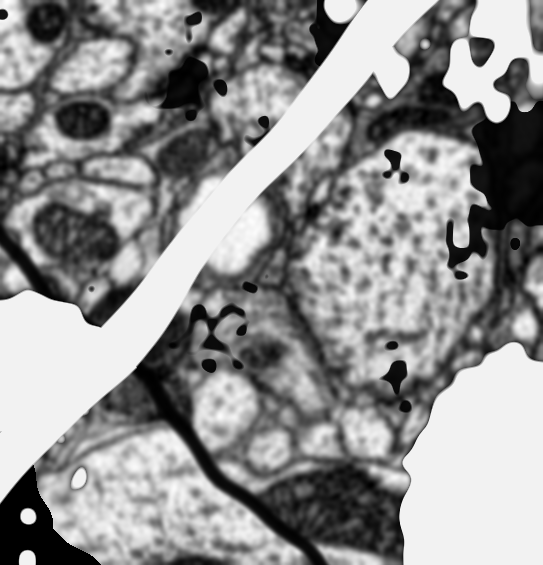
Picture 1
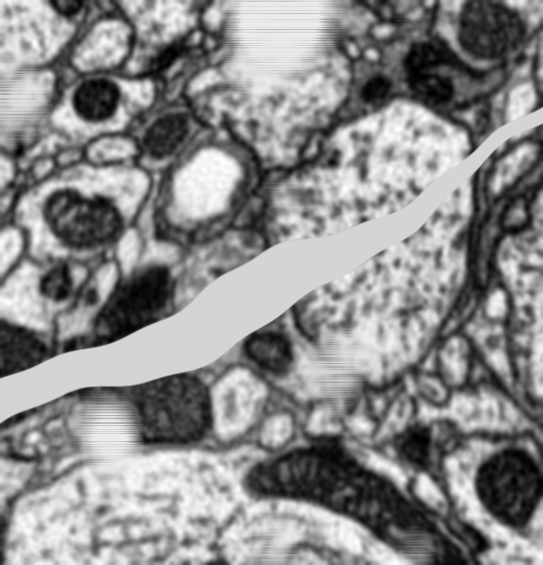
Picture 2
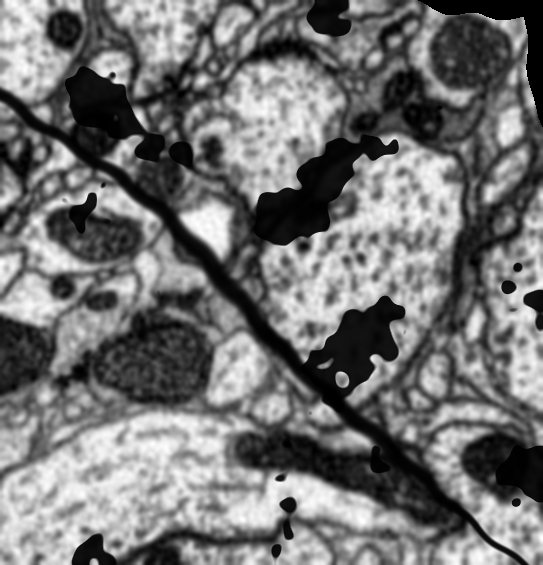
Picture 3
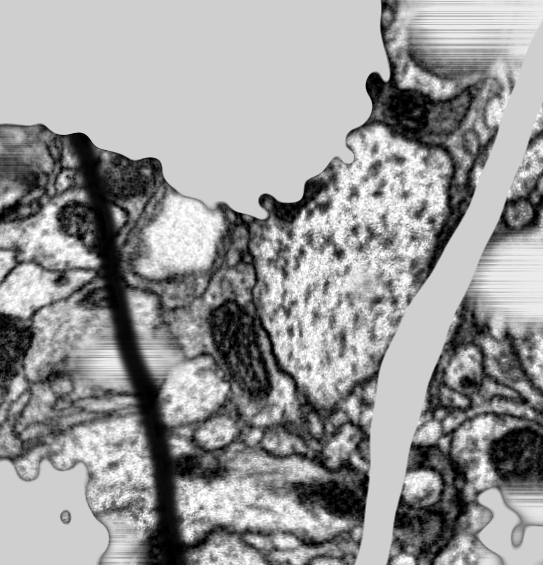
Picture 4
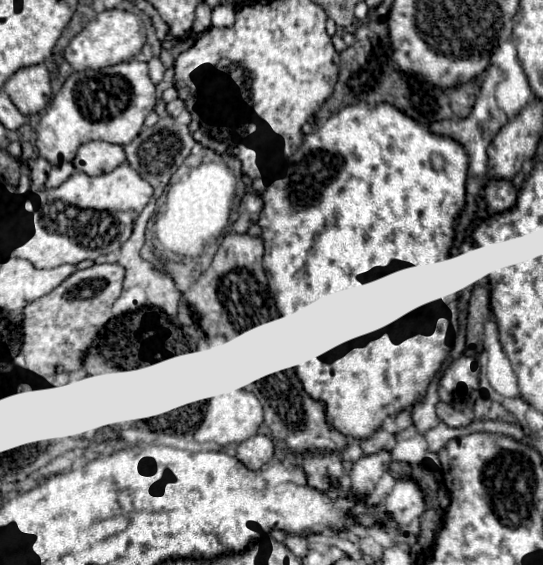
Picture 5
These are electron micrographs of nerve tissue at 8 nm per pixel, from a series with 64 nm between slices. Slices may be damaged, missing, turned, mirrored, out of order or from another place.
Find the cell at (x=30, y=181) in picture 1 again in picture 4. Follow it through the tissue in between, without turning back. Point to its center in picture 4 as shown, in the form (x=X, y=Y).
(x=65, y=180)

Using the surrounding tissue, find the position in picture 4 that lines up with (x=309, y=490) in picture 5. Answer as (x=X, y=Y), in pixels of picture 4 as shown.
(x=268, y=480)

